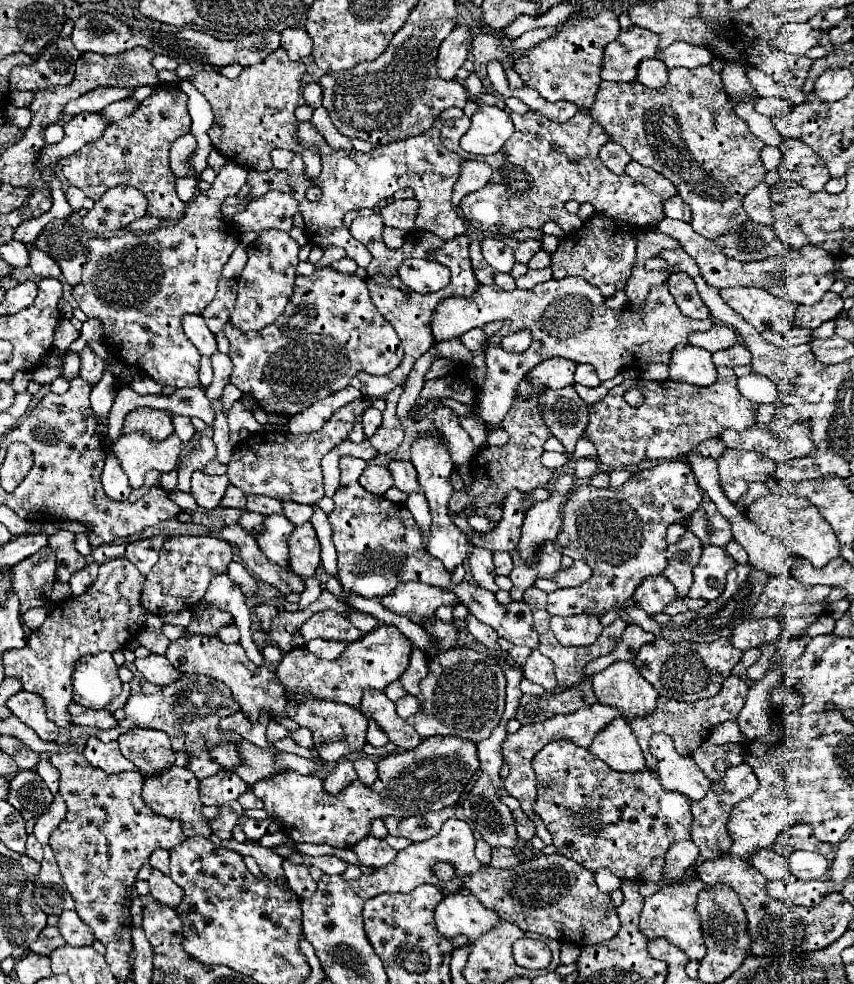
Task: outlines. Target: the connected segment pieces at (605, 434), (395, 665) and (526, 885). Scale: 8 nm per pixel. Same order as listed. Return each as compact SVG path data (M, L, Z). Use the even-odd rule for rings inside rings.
M718 367L718 379L708 385L708 387L694 387L688 383L674 383L674 381L642 381L642 379L626 379L622 385L614 387L608 391L608 395L588 407L590 423L586 427L588 441L592 441L598 449L598 459L602 465L608 469L618 469L618 467L632 467L640 465L646 459L676 459L686 453L690 453L696 445L700 445L706 439L718 437L724 429L734 429L734 431L744 431L754 425L754 415L756 415L758 403L748 401L742 397L736 389L736 375L730 367ZM640 385L644 391L644 403L640 407L630 407L624 401L624 393Z
M380 625L372 629L362 639L350 643L350 649L338 657L338 661L322 661L314 657L306 647L298 647L288 651L282 661L276 665L276 675L288 691L294 695L312 693L318 699L328 699L336 703L346 703L356 707L362 701L364 689L380 689L384 691L388 683L396 681L408 667L412 653L412 643L408 637L400 633L394 625Z
M540 855L520 861L514 869L494 869L484 865L478 873L470 873L464 887L502 919L550 939L570 941L578 947L610 941L620 929L616 909L610 895L604 895L594 881L594 873L564 855Z

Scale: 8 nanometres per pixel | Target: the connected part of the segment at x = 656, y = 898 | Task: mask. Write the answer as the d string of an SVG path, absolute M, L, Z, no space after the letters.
M692 879L692 881L664 885L656 895L648 897L646 903L644 903L644 909L640 913L642 933L648 939L662 937L662 939L670 941L672 945L678 945L678 949L682 949L688 955L688 959L700 961L706 955L706 945L704 945L704 939L702 939L702 931L698 927L698 913L696 913L694 905L696 905L698 891L702 887L706 887L706 885L700 879Z

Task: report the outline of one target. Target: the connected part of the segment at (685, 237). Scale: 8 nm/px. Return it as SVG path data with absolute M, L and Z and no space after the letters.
M664 217L658 227L658 231L662 231L664 235L680 241L680 247L696 259L700 273L704 277L704 281L716 289L724 289L724 287L764 287L770 289L768 283L772 283L772 295L786 299L786 301L794 301L798 305L814 305L818 303L824 293L832 287L832 283L836 281L838 275L838 259L830 257L830 253L826 253L824 249L816 249L816 247L806 247L806 249L790 249L786 255L782 257L768 257L762 261L752 261L752 263L742 263L736 259L728 259L722 249L716 247L714 241L694 233L690 223L684 221L676 221L676 219L668 219Z

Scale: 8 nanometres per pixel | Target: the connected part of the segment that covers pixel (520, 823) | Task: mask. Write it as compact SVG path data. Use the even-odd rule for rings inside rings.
M504 793L500 797L502 797L502 803L506 803L506 807L512 811L512 817L516 821L518 837L524 839L524 841L530 841L530 837L534 837L534 823L530 821L530 817L520 809L520 805L518 805L518 801L514 797L504 795Z

